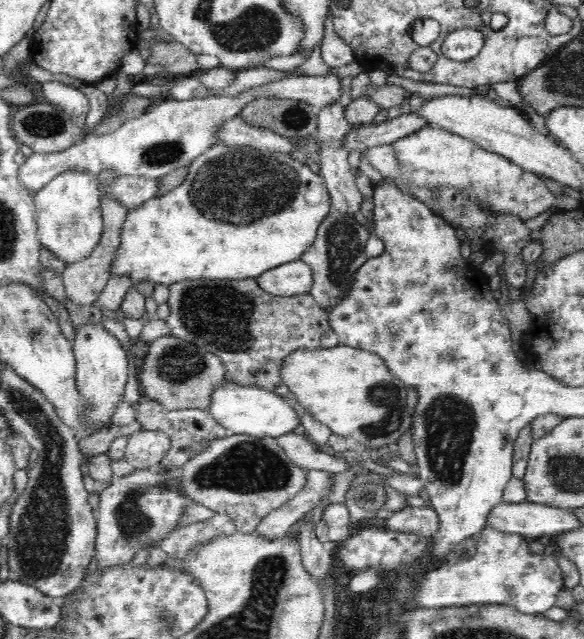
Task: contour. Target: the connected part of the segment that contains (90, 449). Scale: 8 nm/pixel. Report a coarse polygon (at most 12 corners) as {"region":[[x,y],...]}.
{"region":[[137,420],[122,427],[111,424],[78,440],[88,457],[106,453],[115,438],[143,428]]}

